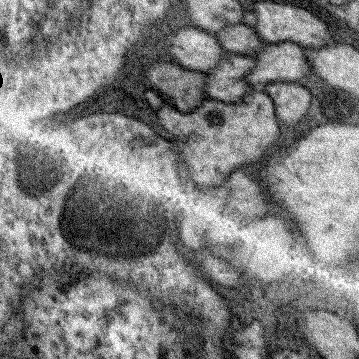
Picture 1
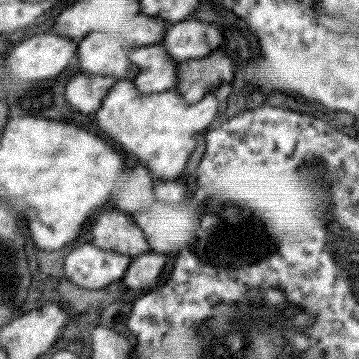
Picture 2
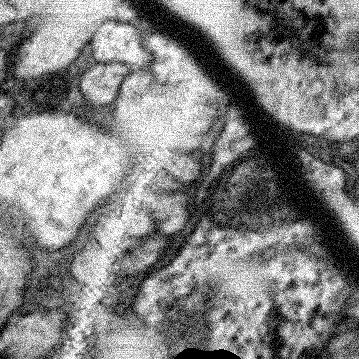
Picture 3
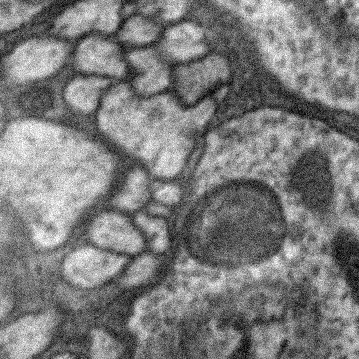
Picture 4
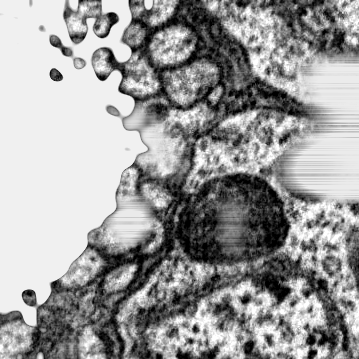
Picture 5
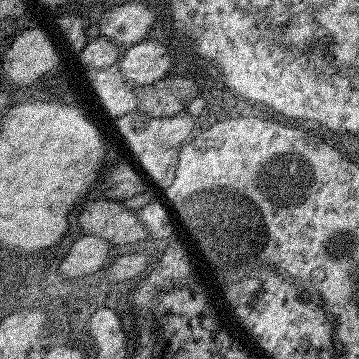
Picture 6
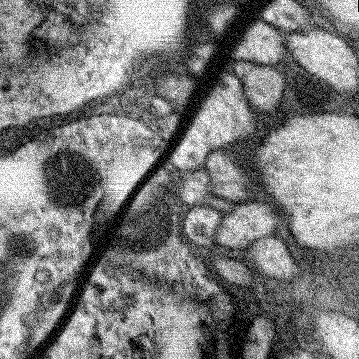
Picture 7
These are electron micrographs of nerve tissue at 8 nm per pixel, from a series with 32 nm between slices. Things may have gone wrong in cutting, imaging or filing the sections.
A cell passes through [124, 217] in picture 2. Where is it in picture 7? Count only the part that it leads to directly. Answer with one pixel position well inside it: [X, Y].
[251, 221]

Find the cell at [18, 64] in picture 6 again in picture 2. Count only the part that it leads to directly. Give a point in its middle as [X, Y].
[42, 57]

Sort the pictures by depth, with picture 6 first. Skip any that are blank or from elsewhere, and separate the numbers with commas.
6, 7, 5, 1, 3, 4, 2

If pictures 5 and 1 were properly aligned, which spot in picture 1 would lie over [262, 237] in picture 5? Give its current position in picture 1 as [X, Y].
[83, 232]

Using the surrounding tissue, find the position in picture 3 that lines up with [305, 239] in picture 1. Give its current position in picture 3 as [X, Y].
[75, 230]

